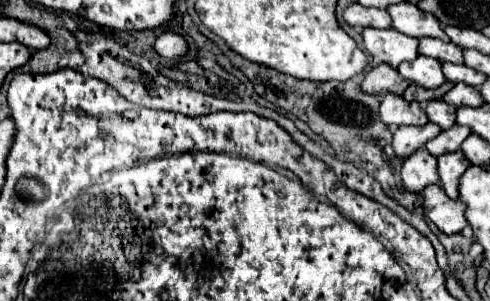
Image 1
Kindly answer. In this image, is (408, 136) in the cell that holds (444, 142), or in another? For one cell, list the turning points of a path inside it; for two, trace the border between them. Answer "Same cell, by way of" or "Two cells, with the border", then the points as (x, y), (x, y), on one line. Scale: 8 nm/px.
Two cells, with the border (425, 147), (425, 144), (427, 144), (429, 140), (436, 138), (442, 131)

